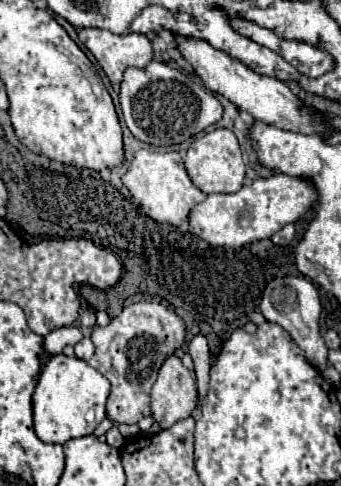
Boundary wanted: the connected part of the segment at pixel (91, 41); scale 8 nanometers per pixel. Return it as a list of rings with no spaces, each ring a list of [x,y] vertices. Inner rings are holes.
[[[82,28],[80,42],[94,54],[108,80],[116,86],[122,82],[126,68],[146,68],[154,56],[152,44],[144,34],[112,34],[100,28]]]

